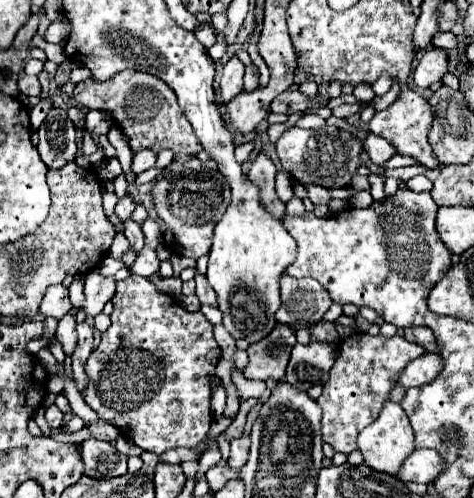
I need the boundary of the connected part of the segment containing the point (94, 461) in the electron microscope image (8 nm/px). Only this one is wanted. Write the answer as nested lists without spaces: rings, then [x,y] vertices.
[[[89,439],[81,445],[83,451],[83,465],[85,475],[93,479],[107,479],[107,477],[121,477],[127,473],[127,455],[119,453],[115,445],[105,441]]]

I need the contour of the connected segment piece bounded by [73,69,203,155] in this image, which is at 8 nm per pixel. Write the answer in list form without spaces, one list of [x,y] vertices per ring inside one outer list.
[[[121,71],[111,77],[107,83],[97,85],[95,81],[81,81],[73,89],[73,99],[85,109],[109,111],[115,125],[129,139],[131,151],[151,149],[159,153],[163,149],[171,149],[175,155],[197,155],[203,147],[197,141],[197,135],[181,111],[173,89],[155,75],[147,75],[143,71]]]

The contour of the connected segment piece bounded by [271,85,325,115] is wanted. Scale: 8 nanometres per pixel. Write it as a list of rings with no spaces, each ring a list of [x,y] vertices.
[[[291,85],[285,93],[277,95],[271,103],[271,111],[273,113],[285,113],[285,115],[291,115],[291,113],[297,113],[297,111],[307,111],[307,109],[313,109],[313,107],[325,107],[325,97],[311,97],[307,99],[297,85]]]

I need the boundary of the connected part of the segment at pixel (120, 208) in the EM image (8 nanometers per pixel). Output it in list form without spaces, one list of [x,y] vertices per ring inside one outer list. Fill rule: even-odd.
[[[123,197],[119,199],[117,207],[115,207],[115,215],[121,219],[121,221],[127,221],[131,219],[131,213],[135,211],[135,201],[131,197]]]

